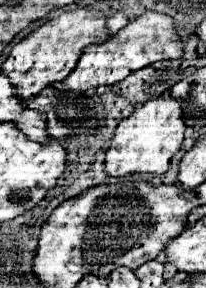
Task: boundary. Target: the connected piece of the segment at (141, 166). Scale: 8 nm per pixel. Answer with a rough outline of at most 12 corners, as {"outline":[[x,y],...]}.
{"outline":[[153,97],[121,121],[105,173],[161,175],[181,149],[181,101]]}

